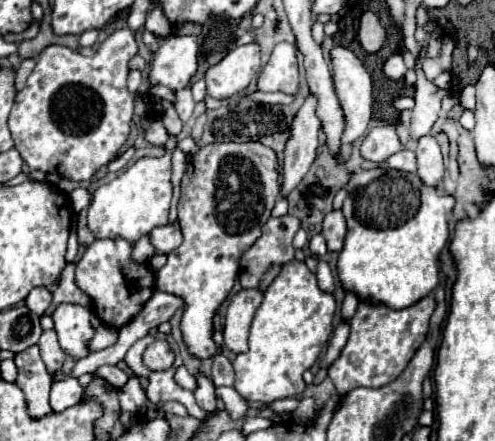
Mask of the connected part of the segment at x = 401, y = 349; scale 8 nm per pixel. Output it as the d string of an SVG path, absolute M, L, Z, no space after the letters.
M431 296L419 300L417 304L391 310L387 306L373 306L361 302L355 316L349 322L351 334L341 350L341 356L329 366L329 378L341 396L351 392L353 388L381 388L393 382L415 356L417 348L423 344L429 332L429 318L435 310L435 300Z

